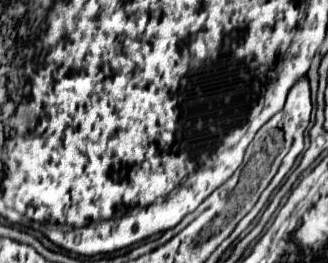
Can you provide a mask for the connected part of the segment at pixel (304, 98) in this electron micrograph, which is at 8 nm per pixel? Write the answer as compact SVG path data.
M302 76L298 80L298 84L294 84L290 88L286 106L282 108L282 112L278 112L270 122L266 122L264 128L258 132L258 140L260 140L260 136L266 134L266 130L282 128L284 130L284 146L280 150L280 156L284 156L292 146L294 132L298 130L298 126L304 126L304 120L310 120L310 114L312 114L310 84L308 84L308 78Z

